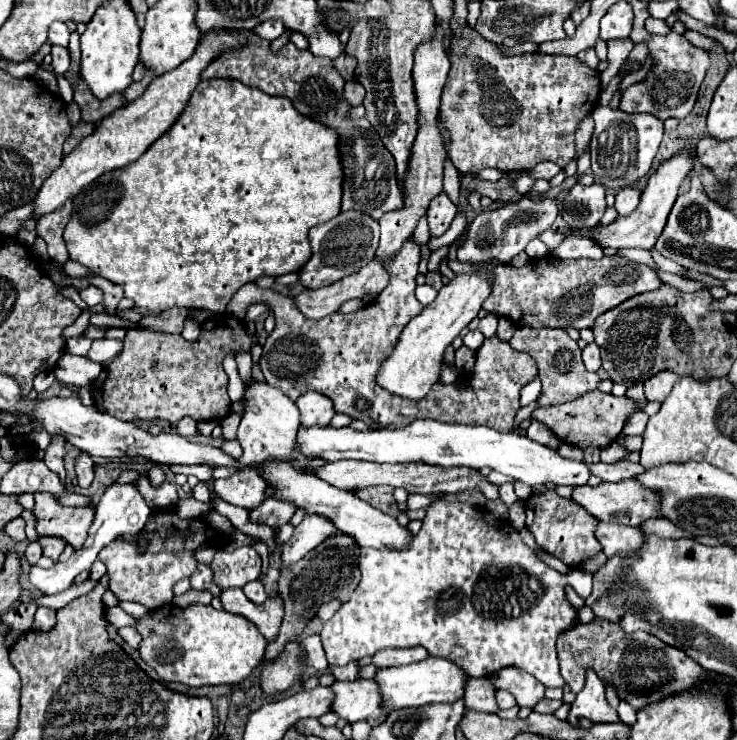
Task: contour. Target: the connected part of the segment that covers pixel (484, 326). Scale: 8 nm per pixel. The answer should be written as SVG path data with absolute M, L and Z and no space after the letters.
M487 314L485 318L481 318L481 322L479 322L479 330L483 332L483 336L485 338L489 338L489 336L493 336L495 332L497 332L497 316L495 314Z

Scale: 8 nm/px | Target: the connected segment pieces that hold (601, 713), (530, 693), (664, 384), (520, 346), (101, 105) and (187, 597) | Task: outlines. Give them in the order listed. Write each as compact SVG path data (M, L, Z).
M593 670L587 672L585 688L577 694L575 702L571 704L569 722L575 722L579 718L587 718L593 724L619 722L617 712L605 700L605 682Z
M503 668L495 676L491 676L491 680L495 688L509 690L519 706L533 710L533 706L537 706L537 702L545 698L545 688L541 688L541 682L519 668Z
M663 370L655 376L651 376L649 380L645 380L647 400L649 402L663 402L669 396L669 392L677 380L679 380L679 376L675 372L669 372L669 370Z
M517 328L509 344L519 350L527 352L539 366L539 378L543 382L543 390L539 396L539 406L551 406L551 404L563 404L571 402L591 390L597 388L601 378L595 372L589 372L583 366L581 360L581 348L577 346L575 340L569 338L565 330L557 328Z
M79 80L77 88L75 88L75 98L73 100L81 108L81 120L95 124L95 122L101 122L105 116L109 116L111 112L115 112L117 108L127 106L125 98L121 98L121 96L123 94L117 92L117 94L109 96L107 100L97 100L97 98L91 96L87 84L83 84L83 80Z
M187 590L183 596L175 596L173 598L173 604L179 606L179 608L187 608L191 604L211 604L213 596L211 592L201 592L201 590Z

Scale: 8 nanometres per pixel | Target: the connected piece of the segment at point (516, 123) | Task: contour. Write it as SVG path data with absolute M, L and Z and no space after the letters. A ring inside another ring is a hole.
M465 26L451 32L451 72L443 90L439 118L449 132L447 156L459 172L497 168L501 172L527 172L539 162L555 162L561 168L575 158L575 130L579 122L599 104L599 72L573 56L547 54L503 54L493 42L483 40L477 30Z

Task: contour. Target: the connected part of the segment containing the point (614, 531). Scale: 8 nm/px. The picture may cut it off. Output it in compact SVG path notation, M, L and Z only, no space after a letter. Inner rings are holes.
M605 522L597 524L595 536L607 556L613 556L617 552L633 556L643 540L641 528L623 526L623 524L605 524Z

